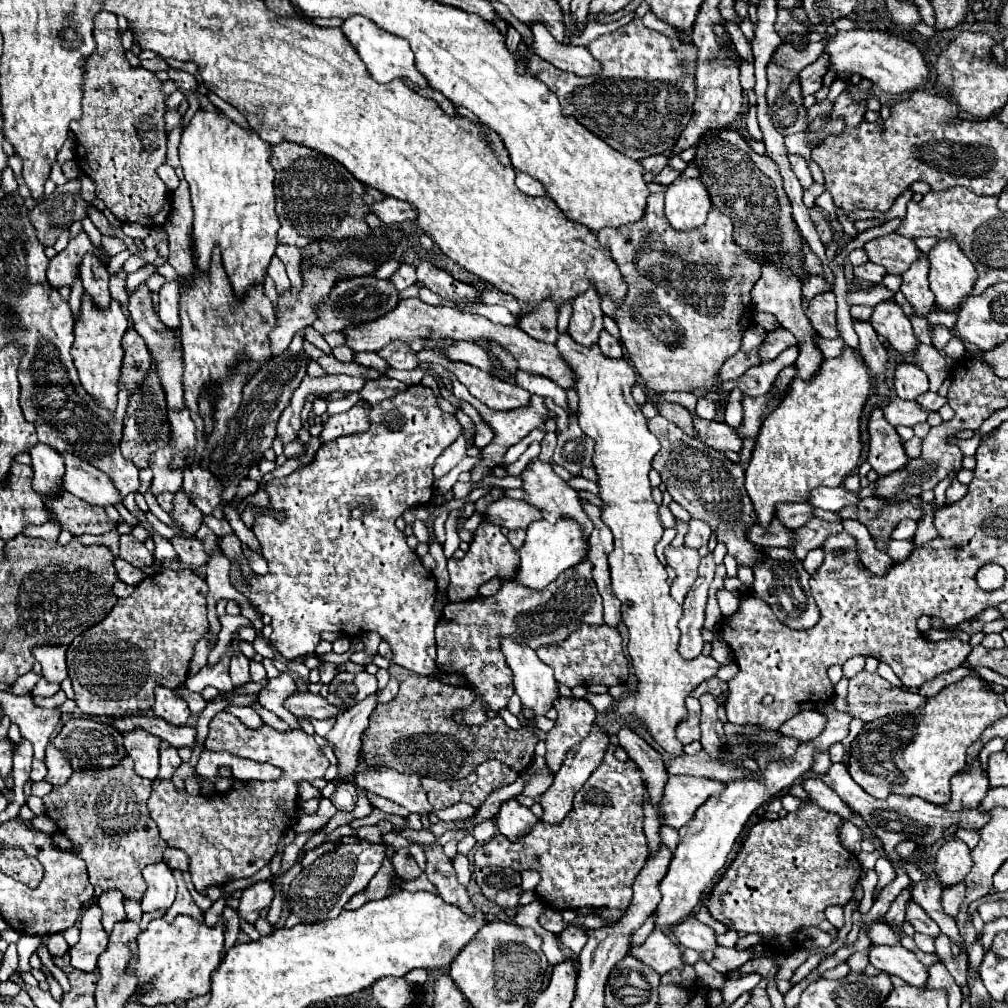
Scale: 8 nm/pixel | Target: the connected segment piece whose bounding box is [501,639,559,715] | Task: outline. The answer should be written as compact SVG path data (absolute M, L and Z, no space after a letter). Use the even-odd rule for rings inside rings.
M513 639L501 641L507 665L513 671L513 687L521 697L523 707L531 709L533 715L547 715L553 701L559 697L559 683L549 665L545 665L537 653Z

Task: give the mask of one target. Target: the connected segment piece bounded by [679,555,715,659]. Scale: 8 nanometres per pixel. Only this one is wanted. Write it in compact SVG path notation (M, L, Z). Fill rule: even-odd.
M709 555L705 559L701 559L699 577L685 597L683 619L679 621L679 629L681 629L679 653L683 659L693 659L703 649L701 631L703 631L703 621L705 621L707 591L713 581L713 573L715 573L715 563L713 563L713 555Z

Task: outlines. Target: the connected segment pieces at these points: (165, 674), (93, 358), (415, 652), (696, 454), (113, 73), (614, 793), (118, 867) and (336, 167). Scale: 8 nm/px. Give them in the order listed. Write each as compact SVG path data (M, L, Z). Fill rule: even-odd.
M163 569L163 573L153 573L149 577L145 577L133 591L133 595L129 595L127 599L119 599L117 605L111 609L111 613L95 627L91 627L89 631L85 631L83 635L75 637L73 643L67 647L67 667L69 667L69 677L73 681L73 689L75 689L75 701L79 705L79 709L85 713L85 715L91 715L91 717L105 717L105 719L113 719L113 717L125 717L125 715L133 715L133 713L139 713L139 711L147 711L153 707L155 703L155 687L159 683L167 685L167 687L175 687L179 683L183 683L187 679L187 667L189 667L189 659L191 659L191 653L193 653L193 647L195 643L207 633L209 629L209 623L207 623L207 601L205 601L205 595L207 595L207 583L197 577L193 571L187 571L187 569Z
M83 295L81 317L73 329L75 341L71 347L71 355L79 371L79 381L85 387L85 391L93 395L93 399L97 399L97 403L101 403L101 407L105 407L111 413L115 413L117 407L119 377L121 377L121 363L123 363L121 339L127 329L129 329L129 319L117 301L111 301L111 307L107 311L101 311L91 303L87 295Z
M411 385L405 393L395 395L391 399L385 399L381 403L377 403L371 413L371 429L367 433L363 433L363 437L339 437L335 441L323 443L321 449L315 455L315 463L311 463L305 469L297 469L293 471L289 477L283 479L273 479L267 483L267 491L271 497L271 509L283 509L287 513L287 519L283 523L277 523L273 517L269 515L257 515L255 523L253 523L253 533L257 535L259 543L261 543L261 551L263 557L269 563L269 573L265 577L253 577L253 579L245 579L241 577L241 571L237 565L231 565L231 583L249 597L251 605L257 607L261 613L271 615L271 625L273 625L273 633L271 633L271 643L275 645L275 649L285 657L285 659L297 659L301 655L309 655L313 653L313 649L317 647L317 635L321 631L333 631L333 633L343 633L345 637L355 637L359 633L369 633L375 631L381 635L383 641L387 641L391 645L393 651L393 663L415 671L419 675L437 675L437 665L435 661L427 655L427 647L435 645L435 625L437 625L437 617L431 611L433 603L435 603L435 595L437 595L437 585L435 585L435 577L431 571L427 571L421 565L421 559L417 557L417 553L407 545L405 541L405 533L399 531L395 527L395 519L401 517L405 513L405 509L413 507L413 505L425 505L429 503L431 495L433 495L433 465L437 461L437 457L443 453L443 449L447 449L461 433L461 425L459 421L445 413L435 399L435 393L431 387L423 387L423 385Z
M658 415L648 420L649 430L660 439L661 449L653 459L653 469L659 471L669 495L683 509L691 513L693 519L705 519L717 537L717 543L727 547L727 553L737 559L737 565L755 567L765 561L767 555L747 539L749 527L753 527L755 511L751 499L743 487L745 471L739 463L729 461L723 453L711 449L697 437L685 435L675 423Z
M101 11L93 29L97 51L85 63L83 117L71 123L77 137L77 163L97 185L97 197L123 223L161 227L171 211L167 185L155 169L165 163L165 95L155 73L131 67L117 35L117 15Z
M609 745L601 765L591 773L585 785L577 791L573 799L573 809L559 825L549 825L539 821L525 839L517 839L517 843L509 843L505 835L497 833L493 839L477 847L475 851L475 867L511 867L515 871L533 869L541 875L535 893L539 901L555 911L565 909L627 909L631 903L631 883L635 875L645 865L649 857L647 839L643 833L643 799L645 799L645 783L641 779L639 767L629 759L627 763L615 757L615 745Z
M125 757L119 765L105 769L105 771L77 771L69 777L69 781L61 787L55 787L49 795L43 797L45 815L55 821L57 831L73 843L73 851L77 857L81 857L87 863L89 881L95 887L107 889L119 889L125 899L141 899L145 891L145 881L141 877L141 869L149 863L157 863L163 859L165 841L161 839L157 825L149 817L147 811L147 799L151 795L153 781L141 779L133 771L133 761Z
M279 143L271 145L271 165L275 169L275 195L277 195L277 217L279 217L279 231L277 239L283 245L297 245L305 247L315 241L341 241L341 239L357 239L367 241L371 239L371 229L365 221L365 217L371 213L367 203L363 201L365 185L357 181L349 171L337 163L335 159L329 159L327 155L321 155L309 147L297 145L297 143Z

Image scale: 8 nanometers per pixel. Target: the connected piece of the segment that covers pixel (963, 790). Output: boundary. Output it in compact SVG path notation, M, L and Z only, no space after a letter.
M973 759L973 763L967 767L967 771L959 771L951 779L951 801L945 805L947 811L959 811L965 807L975 807L981 803L989 789L987 773L983 771L979 759Z

